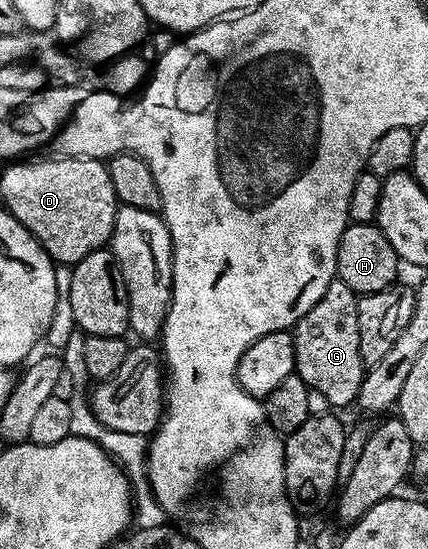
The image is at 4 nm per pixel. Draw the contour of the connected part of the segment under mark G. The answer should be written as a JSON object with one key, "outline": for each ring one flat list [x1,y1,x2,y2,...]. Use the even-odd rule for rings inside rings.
{"outline":[[338,277,331,280,321,301,305,313,293,328,295,336,295,370,308,388,327,398,332,408,356,402,365,374,359,336,359,296]]}

